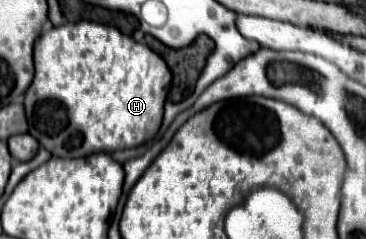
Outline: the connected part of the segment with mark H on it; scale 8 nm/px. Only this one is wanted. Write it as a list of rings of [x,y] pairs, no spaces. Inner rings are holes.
[[[93,22],[55,26],[35,42],[35,78],[25,94],[29,134],[59,158],[81,158],[95,152],[135,148],[157,134],[169,84],[171,72],[165,60],[117,28]]]

